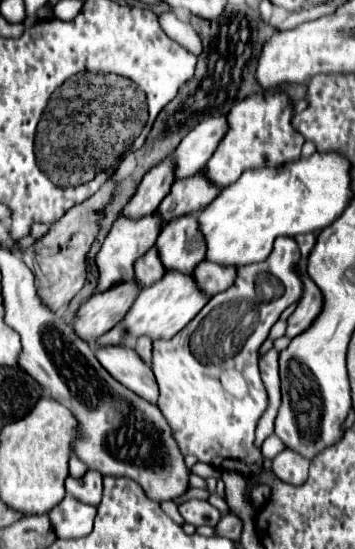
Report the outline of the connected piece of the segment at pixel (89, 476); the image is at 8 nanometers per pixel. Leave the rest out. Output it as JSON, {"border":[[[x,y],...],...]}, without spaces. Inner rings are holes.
{"border":[[[87,470],[83,478],[67,478],[65,480],[65,488],[67,492],[77,498],[79,502],[83,504],[89,504],[89,506],[97,506],[101,502],[101,474],[95,472],[95,470]]]}

